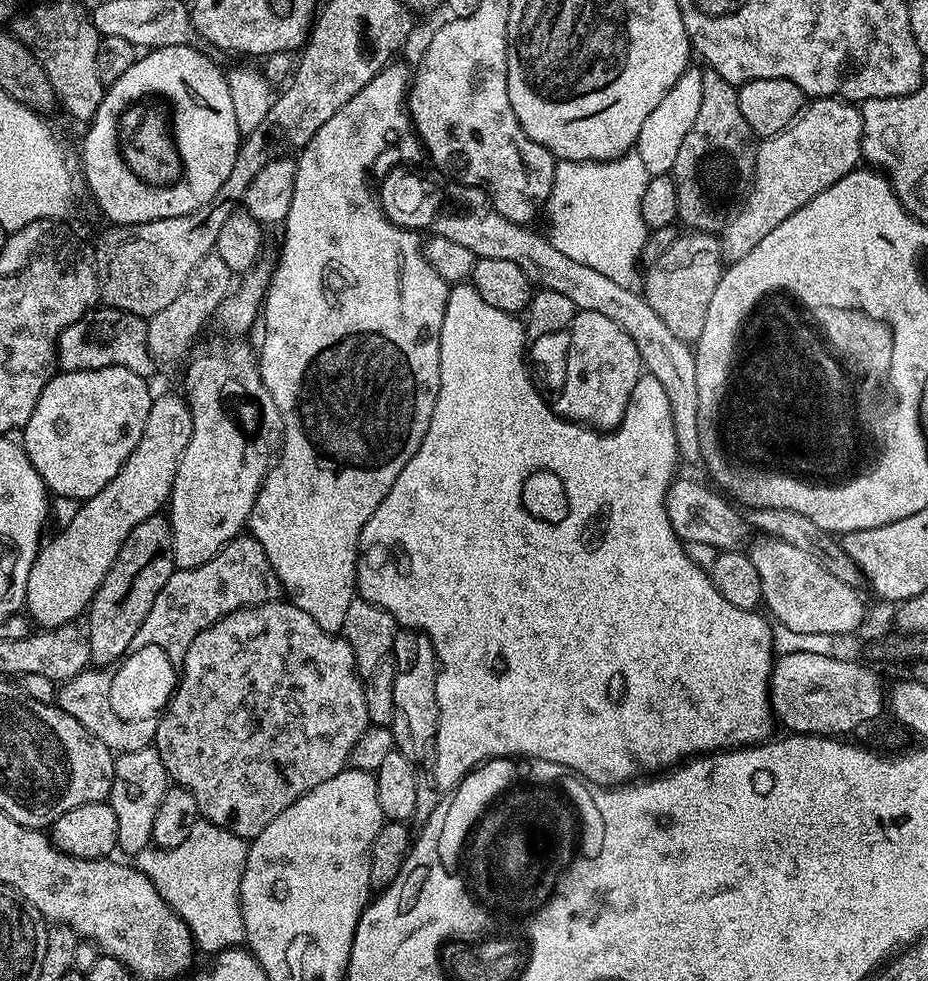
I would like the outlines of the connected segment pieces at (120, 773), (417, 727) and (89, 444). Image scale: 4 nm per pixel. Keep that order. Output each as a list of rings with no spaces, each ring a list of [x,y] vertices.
[[[149,746],[142,750],[121,752],[115,757],[112,766],[112,795],[110,803],[114,810],[114,818],[118,818],[118,838],[116,847],[122,853],[135,854],[152,844],[154,830],[154,814],[158,814],[158,805],[162,802],[162,794],[170,786],[168,768],[164,760]]]
[[[408,634],[408,637],[397,639],[394,649],[394,659],[396,661],[396,677],[394,678],[394,718],[391,722],[392,737],[396,743],[396,748],[406,758],[410,758],[413,764],[420,766],[423,765],[424,760],[424,748],[431,749],[436,742],[436,735],[438,734],[438,722],[440,721],[440,707],[438,706],[438,698],[436,697],[436,651],[434,646],[430,642],[430,638],[423,634]]]
[[[120,365],[81,372],[61,371],[46,382],[38,406],[30,414],[30,422],[22,429],[22,447],[53,497],[65,496],[77,502],[89,500],[122,470],[126,458],[138,446],[142,426],[146,426],[146,414],[150,414],[154,392],[148,389],[148,383],[145,377]]]

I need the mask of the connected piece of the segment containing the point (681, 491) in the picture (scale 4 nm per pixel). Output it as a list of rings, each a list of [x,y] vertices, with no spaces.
[[[682,476],[673,479],[671,486],[668,487],[668,493],[664,496],[666,514],[670,518],[670,526],[674,526],[676,537],[684,544],[707,542],[722,552],[743,549],[750,540],[750,535],[748,536],[750,525],[742,512],[740,516],[741,509],[731,499],[721,495],[711,483],[703,484],[700,480],[691,480],[688,476]]]

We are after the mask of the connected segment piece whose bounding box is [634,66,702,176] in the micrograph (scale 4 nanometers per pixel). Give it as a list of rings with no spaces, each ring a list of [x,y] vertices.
[[[690,66],[670,86],[670,94],[654,106],[654,111],[650,113],[650,118],[642,122],[642,130],[636,139],[634,151],[642,158],[642,166],[646,166],[649,176],[663,176],[671,173],[674,166],[674,158],[678,158],[678,146],[682,146],[682,138],[694,126],[694,118],[698,118],[698,110],[702,107],[702,71],[699,67]]]

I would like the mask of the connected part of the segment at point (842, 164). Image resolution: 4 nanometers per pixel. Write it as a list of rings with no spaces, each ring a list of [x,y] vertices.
[[[843,98],[813,99],[777,136],[761,139],[756,149],[756,172],[743,197],[744,205],[735,209],[736,217],[734,212],[718,236],[725,261],[746,258],[794,210],[854,171],[862,160],[861,146],[862,114],[855,103]]]

